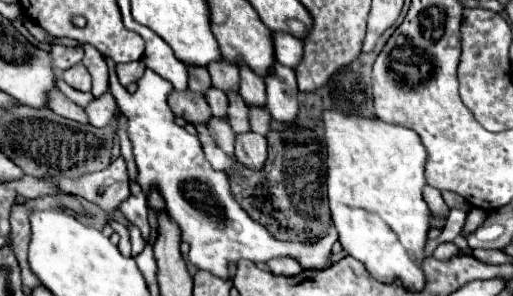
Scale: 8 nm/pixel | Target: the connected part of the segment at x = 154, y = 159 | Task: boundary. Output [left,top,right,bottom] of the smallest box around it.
[105,57,338,280]

